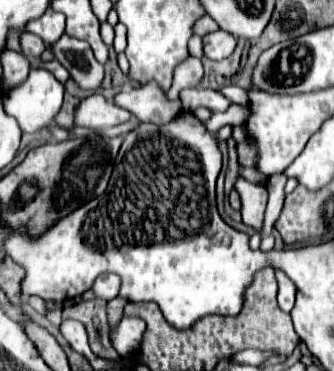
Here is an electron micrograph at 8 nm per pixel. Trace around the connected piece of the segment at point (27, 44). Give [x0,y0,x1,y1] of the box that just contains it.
[19,31,47,57]

